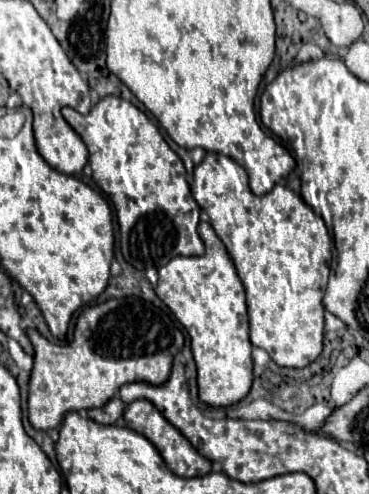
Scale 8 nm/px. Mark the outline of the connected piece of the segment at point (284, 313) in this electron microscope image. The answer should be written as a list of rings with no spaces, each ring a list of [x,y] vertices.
[[[208,153],[204,161],[194,169],[192,195],[196,203],[210,217],[210,225],[226,245],[238,277],[246,289],[248,303],[249,339],[252,345],[262,347],[280,367],[302,369],[310,365],[322,353],[324,339],[324,305],[322,297],[328,281],[328,259],[332,259],[332,239],[326,223],[320,215],[304,203],[304,199],[288,189],[276,185],[266,195],[254,195],[248,187],[244,169],[226,155]]]

